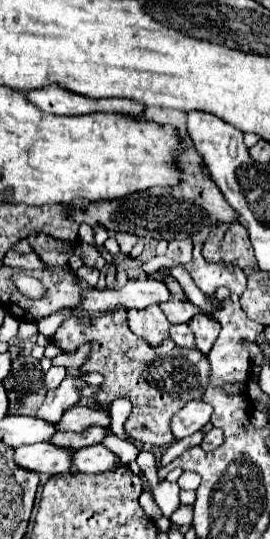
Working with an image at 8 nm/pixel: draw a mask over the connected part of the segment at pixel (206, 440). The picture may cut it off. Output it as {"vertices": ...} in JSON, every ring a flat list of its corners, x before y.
{"vertices":[[211,429,205,437,203,437,203,443,201,443,201,447,205,449,205,451,215,451,217,447,221,447,223,445,223,431,221,429]]}

